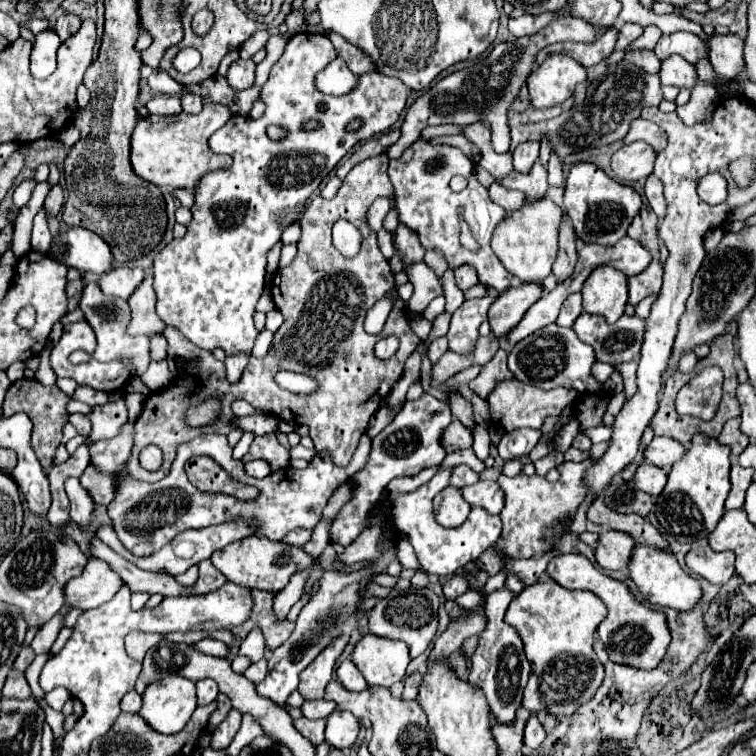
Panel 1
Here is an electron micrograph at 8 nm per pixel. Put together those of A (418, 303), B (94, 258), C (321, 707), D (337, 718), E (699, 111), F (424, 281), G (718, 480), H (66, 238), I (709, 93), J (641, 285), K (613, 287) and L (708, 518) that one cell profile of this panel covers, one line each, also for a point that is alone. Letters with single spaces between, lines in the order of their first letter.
A F
B H
C
D
E I
G L
J
K

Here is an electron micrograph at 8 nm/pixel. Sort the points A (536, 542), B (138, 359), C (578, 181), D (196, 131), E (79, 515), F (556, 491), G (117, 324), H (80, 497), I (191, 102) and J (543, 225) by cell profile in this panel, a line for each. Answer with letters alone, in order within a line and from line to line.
A F
B G
C
D
E H
I
J

